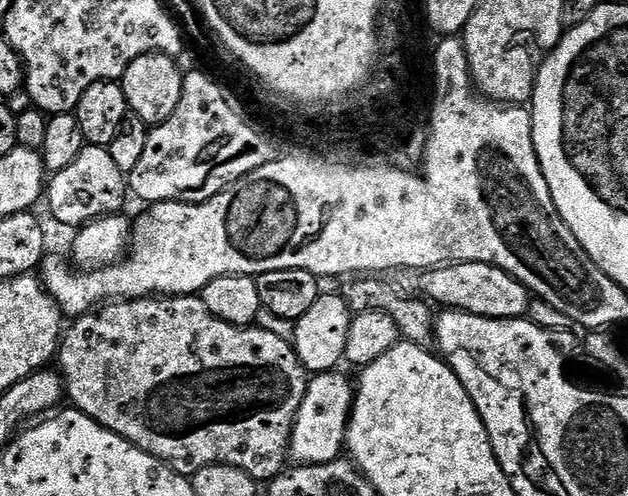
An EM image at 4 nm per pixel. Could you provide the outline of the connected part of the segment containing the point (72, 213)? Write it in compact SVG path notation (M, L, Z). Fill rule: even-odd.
M87 146L67 166L67 170L52 173L47 184L47 200L49 196L49 212L61 224L72 230L90 224L92 220L100 220L103 216L115 216L122 211L127 197L127 174L115 166L108 148Z

